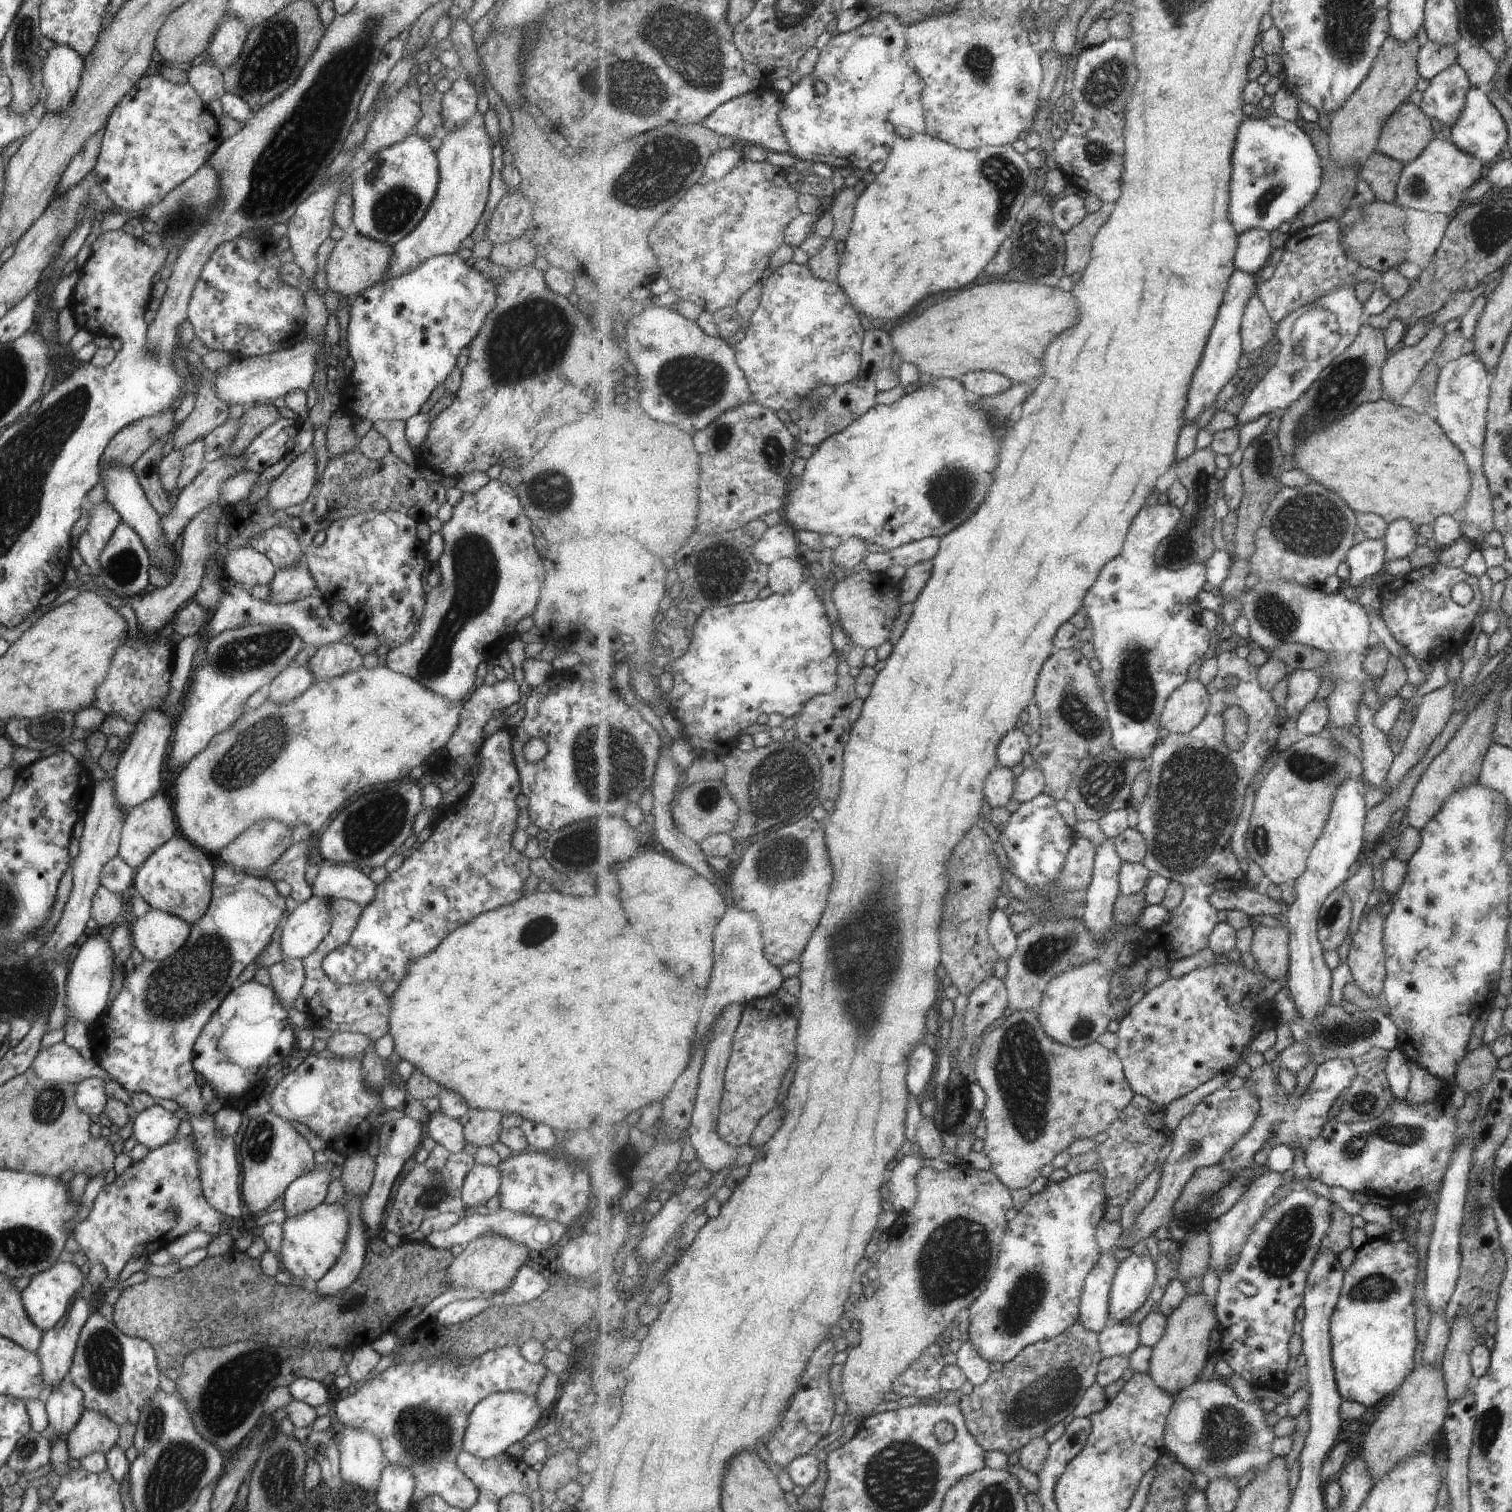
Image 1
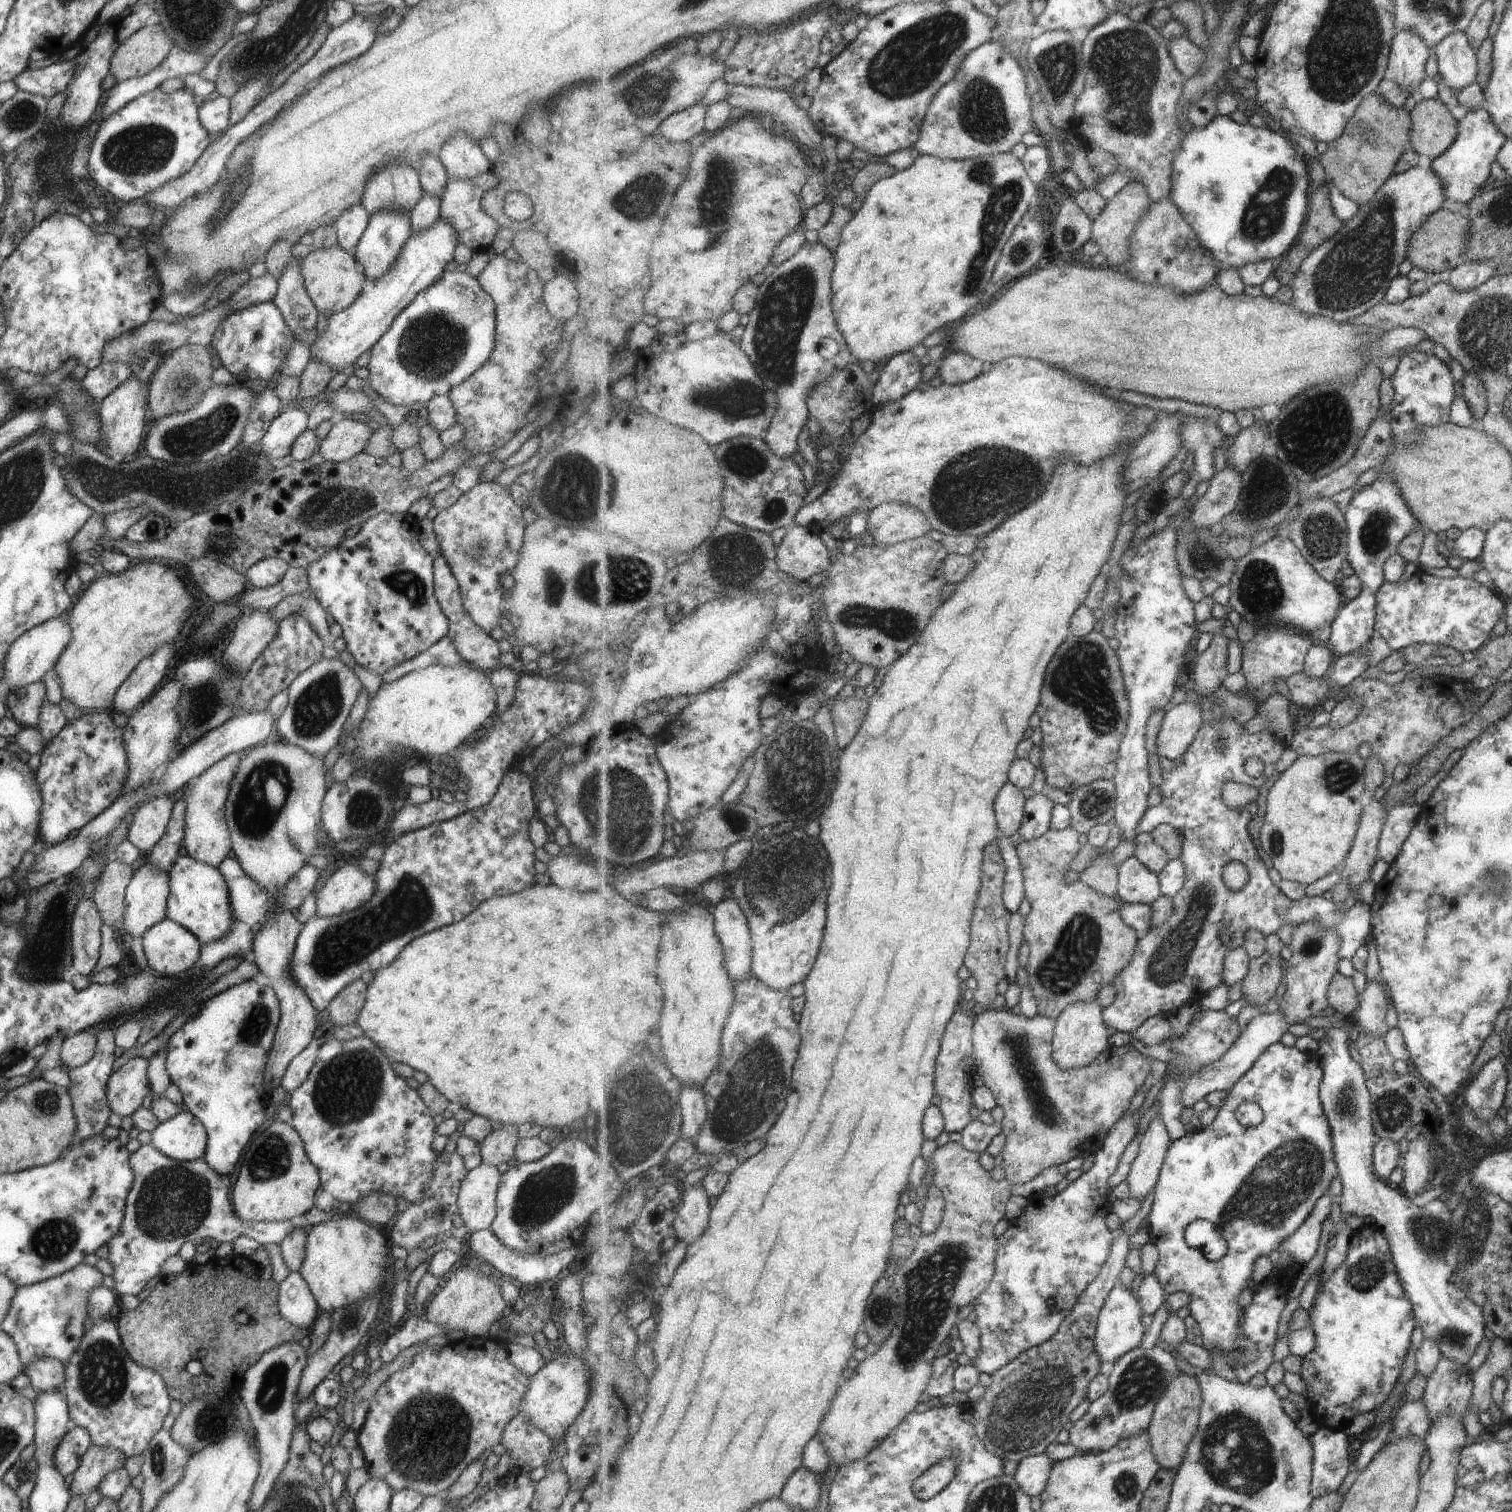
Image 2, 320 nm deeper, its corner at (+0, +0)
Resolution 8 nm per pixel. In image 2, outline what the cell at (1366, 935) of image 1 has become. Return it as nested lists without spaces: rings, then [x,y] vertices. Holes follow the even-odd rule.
[[[1380,975],[1369,981],[1362,992],[1355,1023],[1359,1024],[1364,1032],[1383,1039],[1390,1029],[1387,1022],[1390,999],[1379,984],[1382,981],[1379,977]]]

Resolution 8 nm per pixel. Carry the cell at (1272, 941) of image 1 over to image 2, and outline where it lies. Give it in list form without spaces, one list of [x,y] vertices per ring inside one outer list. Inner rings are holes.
[[[1267,952],[1262,957],[1252,959],[1249,974],[1241,983],[1246,1005],[1266,1004],[1275,998],[1285,975],[1282,962]]]

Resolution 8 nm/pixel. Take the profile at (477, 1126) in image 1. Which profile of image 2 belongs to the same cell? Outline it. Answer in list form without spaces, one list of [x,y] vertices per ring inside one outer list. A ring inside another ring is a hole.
[[[503,1125],[499,1130],[491,1131],[480,1143],[480,1160],[486,1165],[496,1167],[514,1156],[518,1141],[518,1126]]]

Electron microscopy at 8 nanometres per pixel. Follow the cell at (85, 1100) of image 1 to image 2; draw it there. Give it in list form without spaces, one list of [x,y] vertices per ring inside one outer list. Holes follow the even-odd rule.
[[[134,1057],[112,1072],[105,1085],[105,1094],[113,1112],[132,1115],[141,1107],[141,1099],[149,1090],[145,1070],[149,1058]]]

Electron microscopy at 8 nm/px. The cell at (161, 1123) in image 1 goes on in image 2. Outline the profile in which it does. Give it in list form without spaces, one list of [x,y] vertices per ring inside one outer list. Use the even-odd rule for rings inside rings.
[[[184,1109],[174,1117],[158,1122],[150,1134],[149,1146],[179,1162],[198,1159],[206,1147],[205,1127]]]

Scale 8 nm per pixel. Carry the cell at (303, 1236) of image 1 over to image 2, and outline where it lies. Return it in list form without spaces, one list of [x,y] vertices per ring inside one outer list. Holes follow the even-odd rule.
[[[345,1213],[338,1220],[324,1220],[306,1234],[305,1256],[298,1273],[309,1287],[319,1312],[331,1314],[367,1297],[385,1285],[385,1258],[389,1252],[380,1229]]]

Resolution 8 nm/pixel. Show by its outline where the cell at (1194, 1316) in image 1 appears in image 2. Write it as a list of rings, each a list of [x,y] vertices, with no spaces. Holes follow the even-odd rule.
[[[1184,1366],[1184,1369],[1170,1383],[1168,1389],[1164,1392],[1164,1396],[1156,1404],[1152,1424],[1147,1430],[1157,1462],[1163,1469],[1179,1470],[1188,1454],[1188,1446],[1196,1437],[1196,1432],[1200,1426],[1204,1396],[1196,1373],[1198,1372],[1194,1369]]]

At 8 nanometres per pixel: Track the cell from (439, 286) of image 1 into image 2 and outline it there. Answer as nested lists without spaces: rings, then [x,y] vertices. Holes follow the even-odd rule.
[[[465,271],[441,273],[393,319],[389,328],[370,348],[371,358],[366,368],[369,371],[369,386],[383,400],[397,405],[425,404],[431,397],[445,395],[464,378],[481,368],[495,346],[495,305],[478,280]]]

